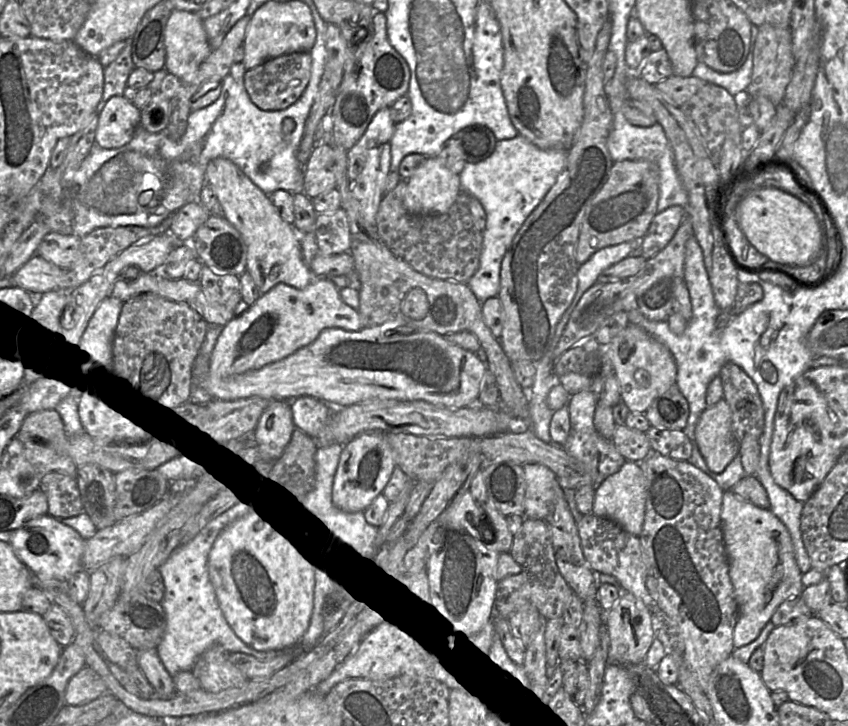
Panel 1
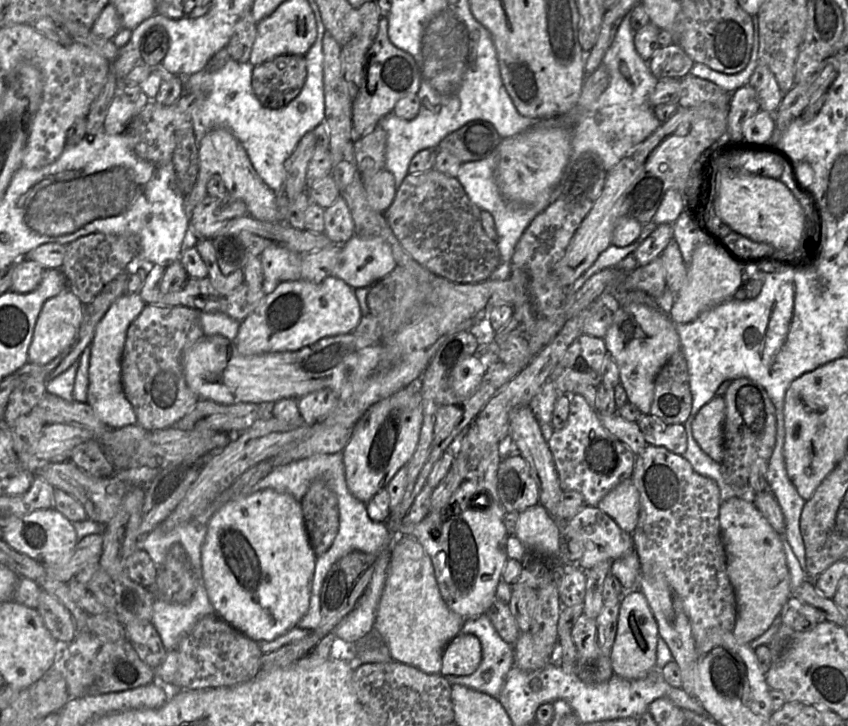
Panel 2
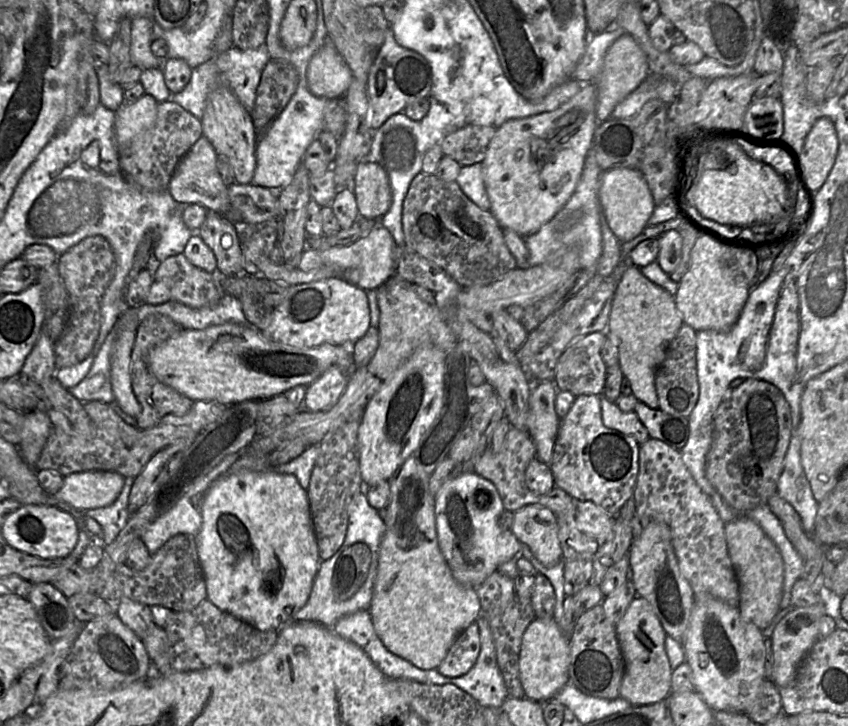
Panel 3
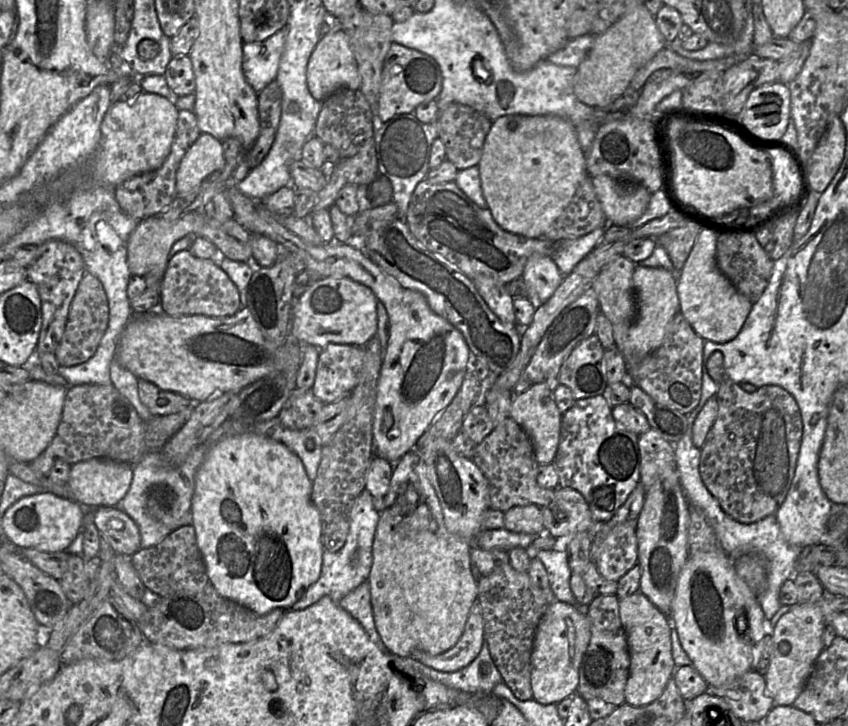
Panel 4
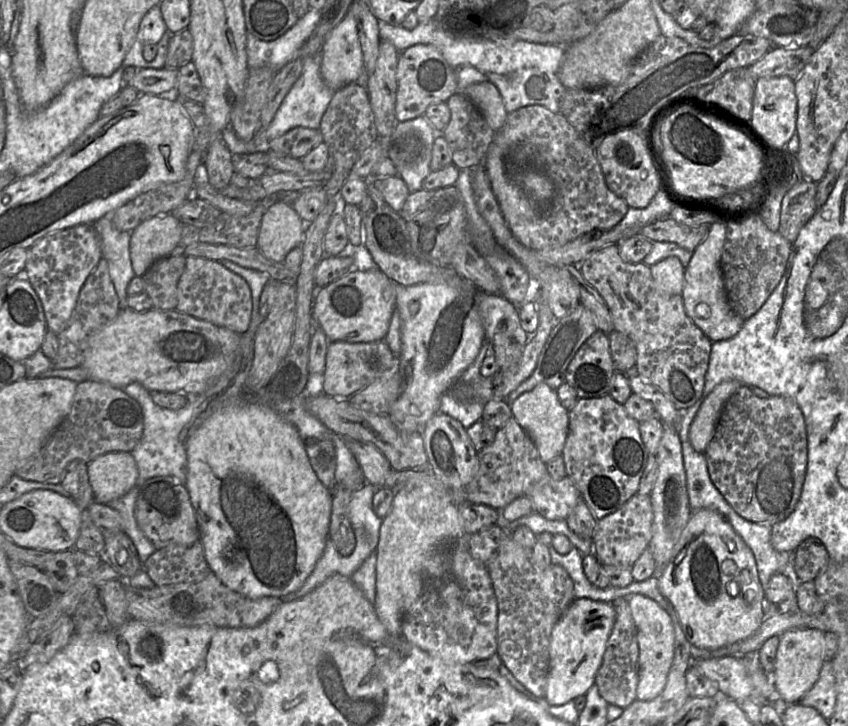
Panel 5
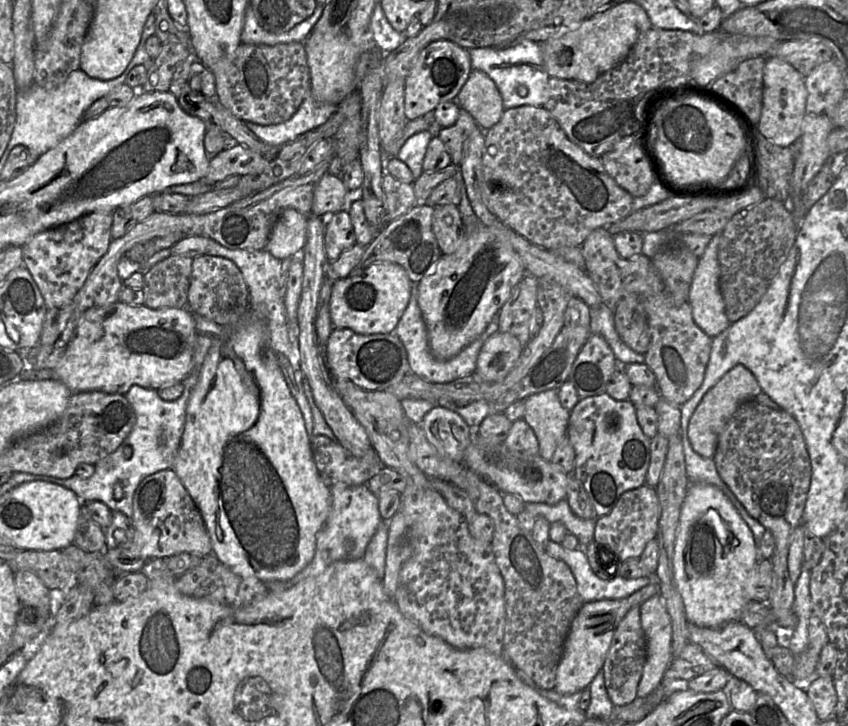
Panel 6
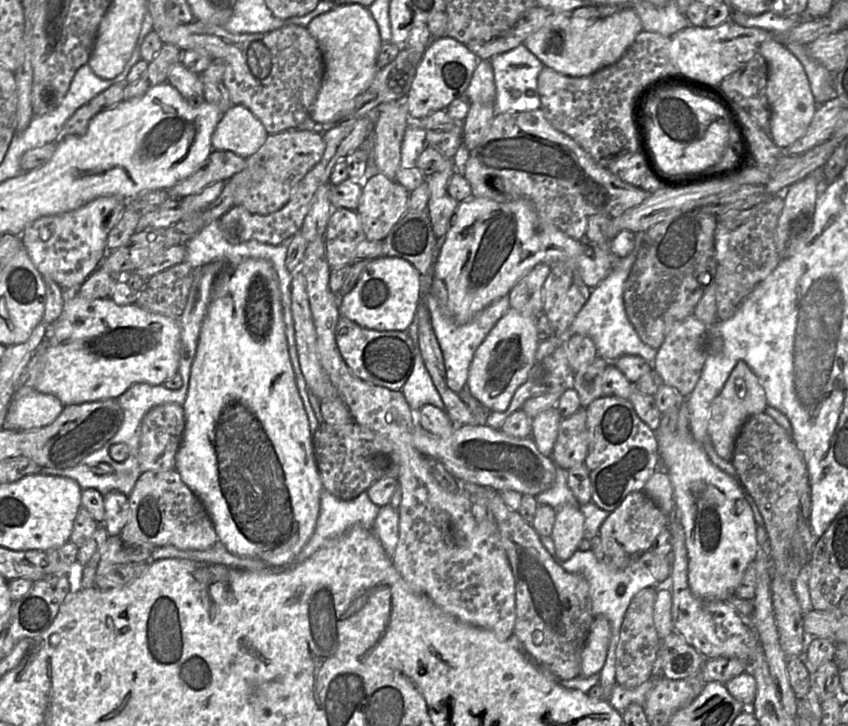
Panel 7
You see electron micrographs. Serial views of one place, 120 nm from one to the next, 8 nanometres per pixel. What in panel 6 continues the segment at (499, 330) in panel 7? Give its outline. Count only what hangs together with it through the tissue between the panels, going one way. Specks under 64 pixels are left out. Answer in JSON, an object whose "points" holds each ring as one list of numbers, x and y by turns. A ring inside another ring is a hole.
{"points":[[495,332,479,351,475,374,488,382,499,382,505,378,517,362,523,346,509,334]]}

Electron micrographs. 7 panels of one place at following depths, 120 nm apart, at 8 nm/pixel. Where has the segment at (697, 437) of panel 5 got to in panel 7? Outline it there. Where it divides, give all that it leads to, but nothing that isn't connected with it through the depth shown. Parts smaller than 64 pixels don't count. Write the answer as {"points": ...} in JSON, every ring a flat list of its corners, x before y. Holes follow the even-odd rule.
{"points":[[738,361,721,392,715,397,710,407,708,433,715,452,725,461,731,462,734,444,741,426,756,414,765,412,767,407,765,390,758,377,744,361]]}

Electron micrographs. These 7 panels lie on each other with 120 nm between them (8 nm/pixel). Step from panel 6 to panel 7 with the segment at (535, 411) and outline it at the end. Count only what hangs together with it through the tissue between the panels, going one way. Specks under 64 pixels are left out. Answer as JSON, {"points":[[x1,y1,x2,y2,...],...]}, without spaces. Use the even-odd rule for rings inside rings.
{"points":[[556,407,538,413,532,419,532,434,538,450,546,457,551,457,562,421]]}

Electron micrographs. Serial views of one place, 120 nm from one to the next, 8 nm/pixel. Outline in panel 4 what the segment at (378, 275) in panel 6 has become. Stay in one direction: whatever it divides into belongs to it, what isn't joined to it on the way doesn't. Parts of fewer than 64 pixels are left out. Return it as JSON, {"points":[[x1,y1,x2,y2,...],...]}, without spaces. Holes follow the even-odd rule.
{"points":[[327,277,309,286,292,309,290,335,302,344,324,348,330,343,364,346,377,332,377,302,373,291,348,277]]}

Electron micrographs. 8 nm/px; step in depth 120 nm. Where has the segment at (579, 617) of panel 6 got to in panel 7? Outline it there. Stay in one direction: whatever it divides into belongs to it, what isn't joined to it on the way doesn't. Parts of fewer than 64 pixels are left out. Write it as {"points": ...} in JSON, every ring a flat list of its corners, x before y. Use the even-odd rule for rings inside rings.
{"points":[[603,615,594,616,585,645,581,652,580,676,599,674,607,657,611,637,611,626]]}

